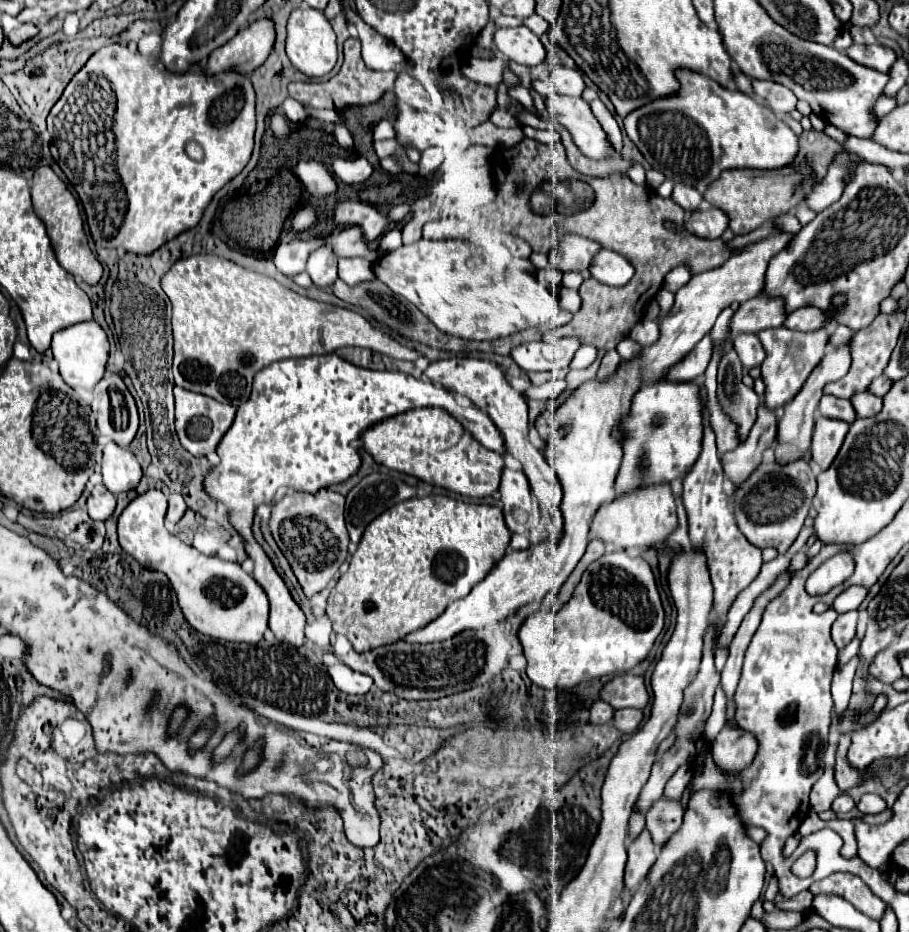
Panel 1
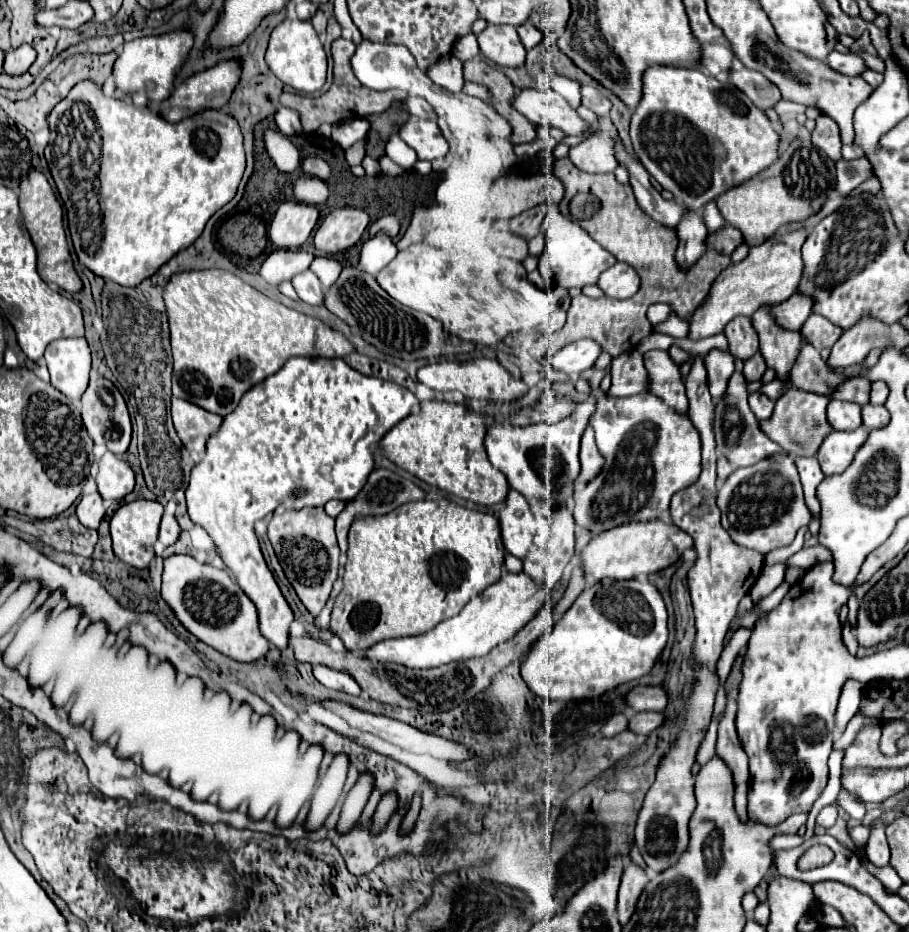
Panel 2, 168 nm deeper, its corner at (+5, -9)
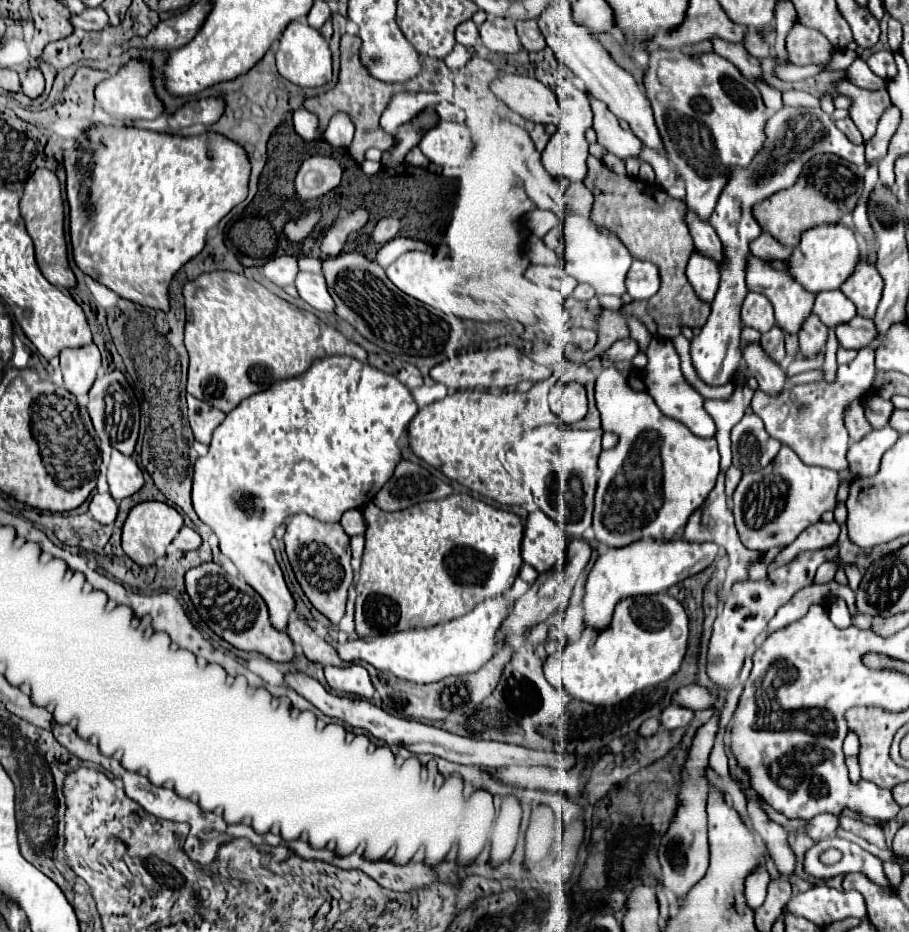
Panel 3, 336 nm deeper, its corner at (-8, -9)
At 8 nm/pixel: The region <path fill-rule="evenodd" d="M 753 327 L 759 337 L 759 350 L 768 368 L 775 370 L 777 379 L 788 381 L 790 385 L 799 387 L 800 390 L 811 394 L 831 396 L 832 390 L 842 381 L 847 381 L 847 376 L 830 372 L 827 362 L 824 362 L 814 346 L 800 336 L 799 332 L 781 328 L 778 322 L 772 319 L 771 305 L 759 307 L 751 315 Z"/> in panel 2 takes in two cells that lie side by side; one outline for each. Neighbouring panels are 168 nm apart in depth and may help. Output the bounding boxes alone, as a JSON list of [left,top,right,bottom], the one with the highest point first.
[[751,305,803,380],[790,338,847,396]]

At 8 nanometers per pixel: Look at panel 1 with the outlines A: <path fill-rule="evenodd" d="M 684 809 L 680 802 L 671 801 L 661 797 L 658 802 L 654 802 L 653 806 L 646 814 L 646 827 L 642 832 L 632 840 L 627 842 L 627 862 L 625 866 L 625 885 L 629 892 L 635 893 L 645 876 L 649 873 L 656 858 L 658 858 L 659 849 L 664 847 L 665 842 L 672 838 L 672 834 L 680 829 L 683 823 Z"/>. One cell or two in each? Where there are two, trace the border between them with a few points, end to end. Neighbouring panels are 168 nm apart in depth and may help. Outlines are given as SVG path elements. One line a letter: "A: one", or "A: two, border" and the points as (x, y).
A: two, border (646, 826), (649, 836), (658, 850)

